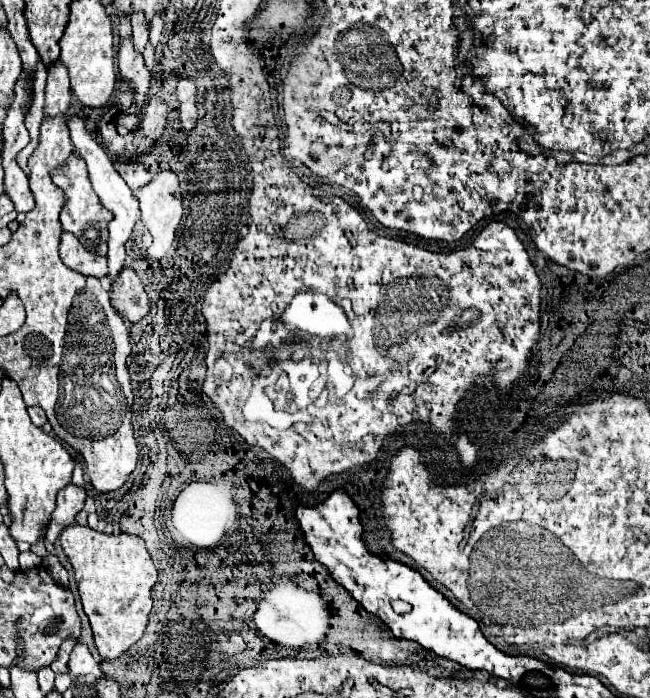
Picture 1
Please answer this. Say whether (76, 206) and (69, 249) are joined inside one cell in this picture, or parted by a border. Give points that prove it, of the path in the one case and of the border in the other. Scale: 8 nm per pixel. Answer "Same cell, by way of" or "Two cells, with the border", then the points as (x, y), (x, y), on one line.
Two cells, with the border (63, 231), (72, 232), (82, 243), (82, 246), (85, 246), (93, 255), (105, 257)

